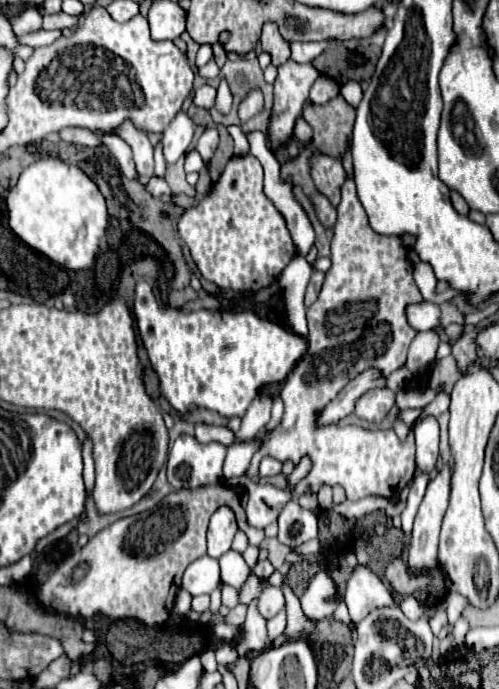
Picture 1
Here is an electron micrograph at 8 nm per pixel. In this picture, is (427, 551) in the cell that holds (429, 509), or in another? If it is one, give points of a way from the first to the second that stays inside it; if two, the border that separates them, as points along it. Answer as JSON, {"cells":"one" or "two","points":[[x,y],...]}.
{"cells":"one","points":[[430,529]]}

